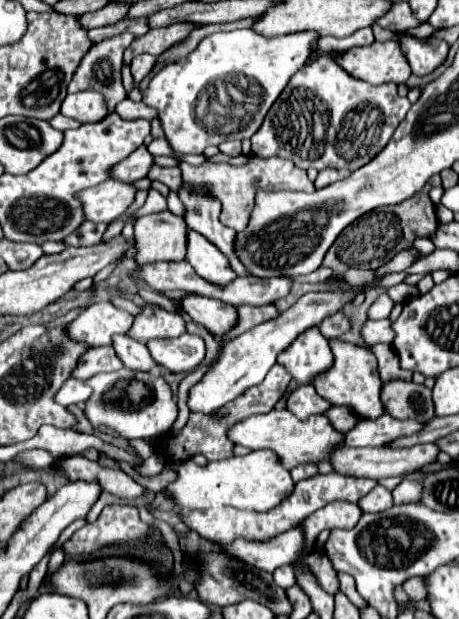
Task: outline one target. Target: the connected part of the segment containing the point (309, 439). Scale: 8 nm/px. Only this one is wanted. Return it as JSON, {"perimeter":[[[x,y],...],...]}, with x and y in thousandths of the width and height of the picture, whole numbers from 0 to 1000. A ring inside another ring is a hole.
{"perimeter":[[[597,659],[584,669],[558,669],[558,672],[540,672],[536,679],[514,682],[501,695],[497,695],[497,708],[510,717],[536,721],[545,727],[566,727],[566,724],[584,724],[593,730],[601,730],[610,750],[619,756],[641,756],[645,750],[662,750],[662,746],[697,746],[697,743],[715,743],[728,721],[736,714],[745,714],[749,701],[732,698],[715,675],[702,672],[675,672],[667,679],[649,679],[636,666],[627,666],[623,659]]]}

